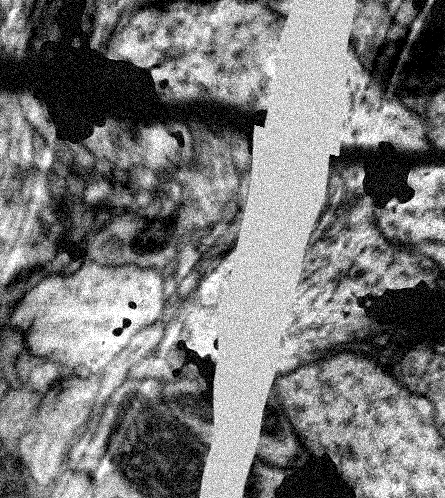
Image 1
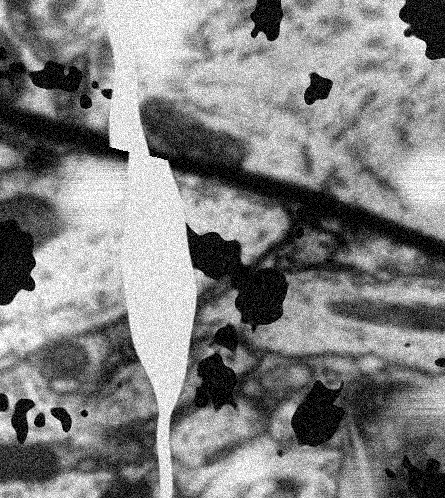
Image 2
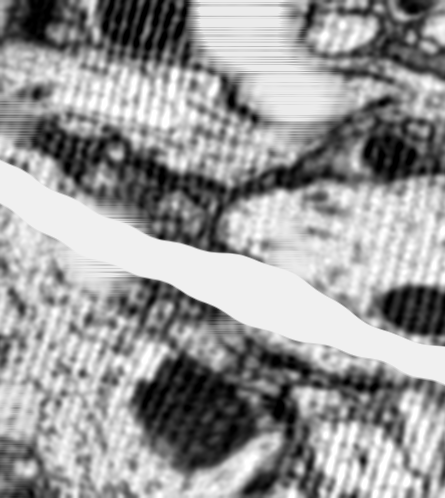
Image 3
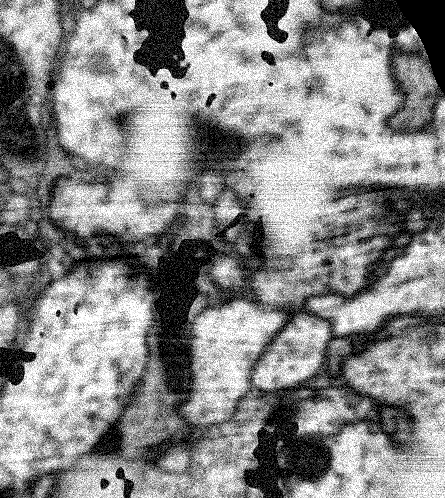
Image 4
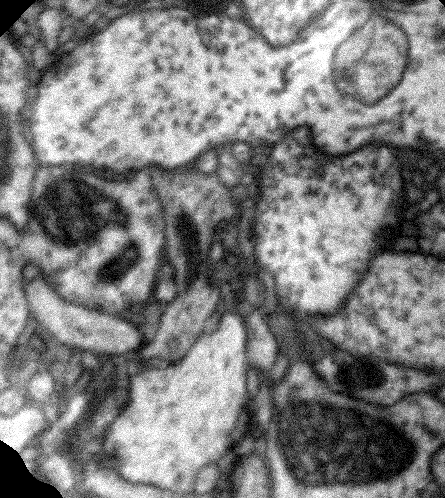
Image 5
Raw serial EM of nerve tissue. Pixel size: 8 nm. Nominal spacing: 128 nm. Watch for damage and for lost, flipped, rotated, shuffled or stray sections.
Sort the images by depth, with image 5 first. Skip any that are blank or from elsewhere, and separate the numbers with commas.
5, 1, 4, 3, 2

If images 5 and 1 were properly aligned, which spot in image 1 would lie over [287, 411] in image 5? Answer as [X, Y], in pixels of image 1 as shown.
[134, 389]

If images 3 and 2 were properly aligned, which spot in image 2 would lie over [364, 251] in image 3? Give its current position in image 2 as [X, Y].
[62, 264]

